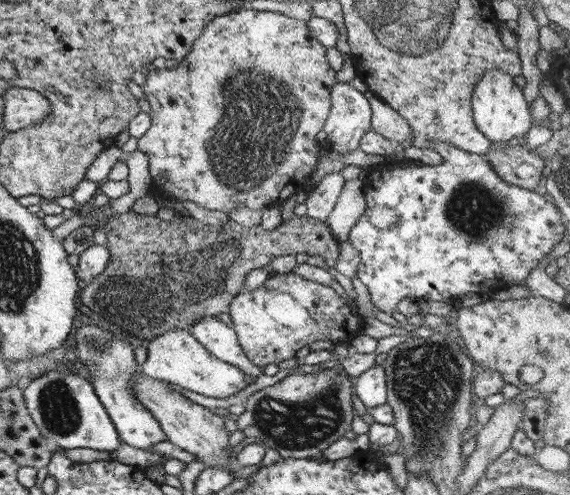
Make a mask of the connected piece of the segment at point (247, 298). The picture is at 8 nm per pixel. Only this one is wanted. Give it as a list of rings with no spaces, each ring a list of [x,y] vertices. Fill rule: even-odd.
[[[272,274],[262,285],[254,289],[240,292],[230,303],[230,317],[242,351],[256,365],[265,368],[267,365],[278,365],[296,357],[300,349],[310,346],[316,341],[332,341],[334,343],[352,342],[363,328],[363,318],[354,311],[331,286],[315,281],[302,281],[300,277],[294,281],[292,275]]]

